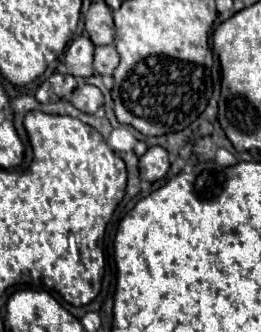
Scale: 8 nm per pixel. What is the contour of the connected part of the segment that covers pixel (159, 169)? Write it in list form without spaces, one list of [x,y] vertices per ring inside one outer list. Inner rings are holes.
[[[161,146],[149,148],[139,158],[139,170],[141,170],[141,178],[147,180],[147,182],[161,180],[169,170],[169,154],[167,154],[167,150],[161,148]]]

